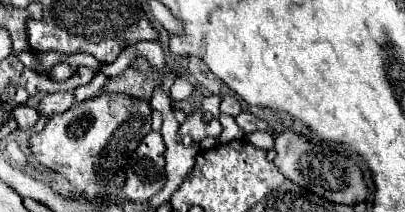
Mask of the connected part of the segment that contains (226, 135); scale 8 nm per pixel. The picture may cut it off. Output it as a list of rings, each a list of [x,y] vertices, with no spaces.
[[[221,113],[221,115],[219,115],[219,121],[221,121],[221,125],[223,125],[223,133],[221,133],[221,137],[219,137],[221,143],[229,143],[229,141],[233,141],[233,139],[243,139],[243,137],[245,137],[245,133],[237,127],[237,123],[235,123],[235,119],[233,119],[231,115]]]

